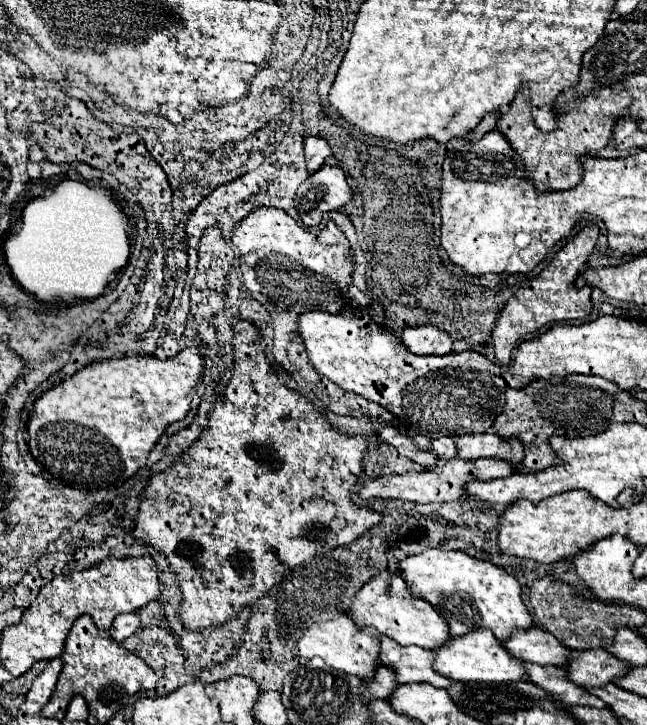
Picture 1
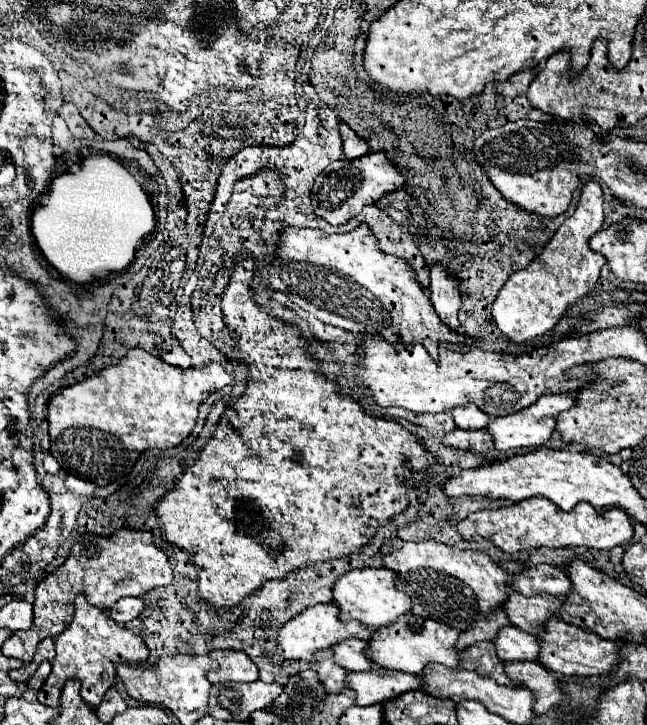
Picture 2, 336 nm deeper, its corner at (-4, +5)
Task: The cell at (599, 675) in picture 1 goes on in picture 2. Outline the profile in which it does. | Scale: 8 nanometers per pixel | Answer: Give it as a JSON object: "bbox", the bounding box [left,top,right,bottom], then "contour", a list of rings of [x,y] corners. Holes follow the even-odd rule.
{"bbox":[494,626,540,662],"contour":[[[504,626],[494,640],[496,654],[502,662],[522,662],[522,660],[538,660],[540,642],[536,636],[522,632],[516,626]]]}

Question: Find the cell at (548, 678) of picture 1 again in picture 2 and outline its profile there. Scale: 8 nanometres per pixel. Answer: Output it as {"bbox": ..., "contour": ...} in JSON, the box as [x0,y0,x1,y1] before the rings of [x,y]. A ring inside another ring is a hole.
{"bbox":[460,642,520,688],"contour":[[[480,642],[476,646],[462,650],[460,660],[462,660],[464,670],[480,672],[482,676],[492,676],[502,686],[512,686],[512,688],[520,686],[520,684],[512,682],[510,676],[506,674],[504,662],[496,656],[496,648],[492,642]]]}

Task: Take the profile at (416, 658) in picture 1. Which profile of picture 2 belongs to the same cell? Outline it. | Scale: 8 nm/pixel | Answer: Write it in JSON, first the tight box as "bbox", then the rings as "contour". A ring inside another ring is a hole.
{"bbox":[332,640,374,672],"contour":[[[348,640],[348,642],[340,642],[336,646],[332,646],[334,650],[334,658],[336,662],[340,662],[340,666],[344,666],[346,670],[352,672],[366,672],[374,668],[374,662],[366,656],[368,650],[368,642],[364,640]]]}

